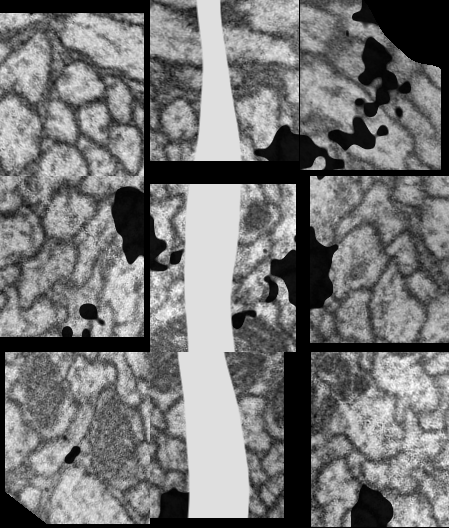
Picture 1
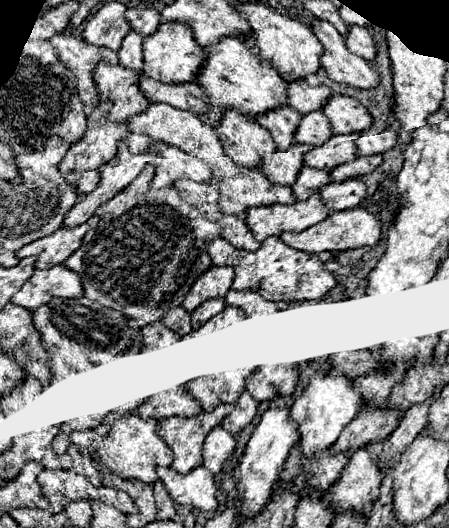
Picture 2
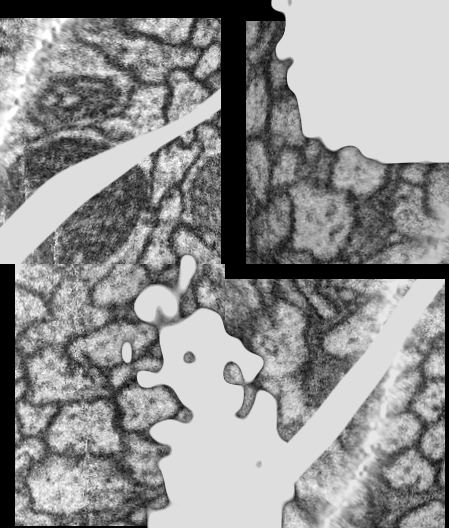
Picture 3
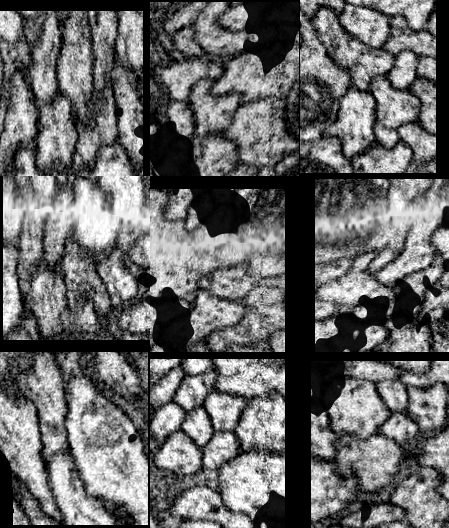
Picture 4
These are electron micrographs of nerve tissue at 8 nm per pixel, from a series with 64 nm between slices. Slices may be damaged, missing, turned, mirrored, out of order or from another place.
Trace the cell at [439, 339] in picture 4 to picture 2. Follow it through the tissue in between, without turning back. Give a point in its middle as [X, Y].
[82, 58]

